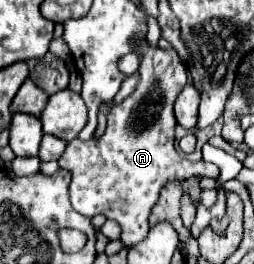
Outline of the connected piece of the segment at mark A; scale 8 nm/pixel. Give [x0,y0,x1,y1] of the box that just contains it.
[58,39,220,247]

